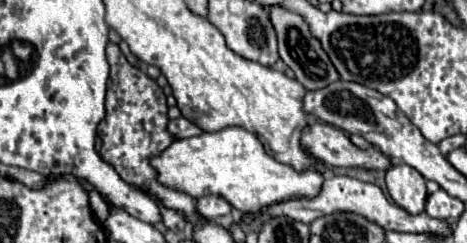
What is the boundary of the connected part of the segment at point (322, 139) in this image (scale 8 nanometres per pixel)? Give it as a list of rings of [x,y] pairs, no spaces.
[[[309,123],[301,133],[301,147],[309,157],[329,167],[365,167],[385,171],[391,165],[391,159],[379,149],[357,149],[341,129],[327,123]]]

